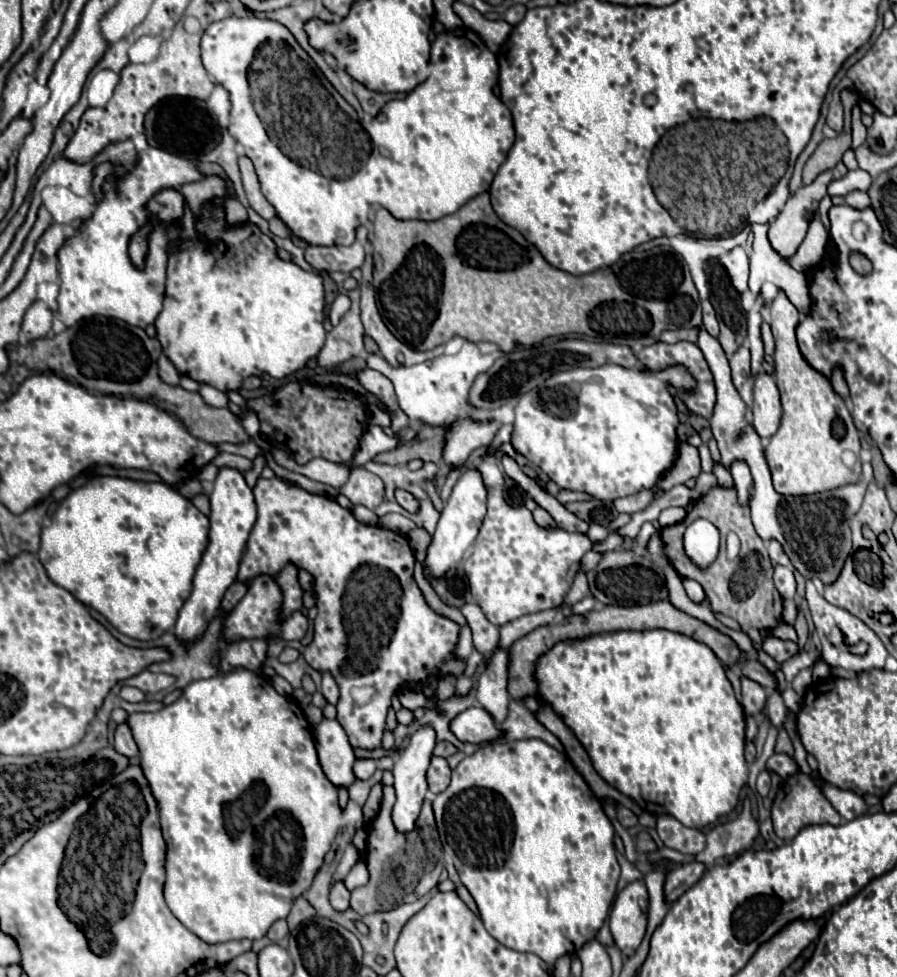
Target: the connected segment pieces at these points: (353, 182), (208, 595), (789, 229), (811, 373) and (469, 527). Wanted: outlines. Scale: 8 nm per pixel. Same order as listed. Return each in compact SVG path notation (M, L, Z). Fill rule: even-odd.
M228 17L212 23L204 31L202 63L204 69L214 77L214 81L230 93L232 111L228 131L252 159L264 197L296 237L304 239L310 245L352 245L352 241L356 239L356 229L368 221L372 203L382 203L382 207L388 209L396 219L436 221L440 217L456 213L456 209L460 209L466 201L488 191L498 167L506 161L508 151L514 145L514 127L508 107L494 95L494 85L498 83L496 55L484 45L478 33L468 27L440 33L431 44L428 79L422 81L412 93L408 93L406 99L392 99L382 107L370 127L364 129L362 157L354 153L354 147L348 147L348 153L334 151L336 161L332 159L330 169L308 169L288 159L268 137L264 123L254 111L248 87L248 69L260 45L278 41L288 41L292 49L298 47L292 33L276 21L258 17Z
M220 467L218 477L214 481L214 489L210 493L210 505L212 505L210 539L202 555L202 563L194 575L192 595L186 599L184 607L180 609L180 617L174 627L174 633L180 639L188 639L188 641L194 641L204 633L208 621L220 607L224 591L236 581L238 565L246 549L248 535L256 523L256 503L254 503L252 489L246 485L242 471L238 471L236 467Z
M838 163L834 169L830 171L824 171L822 175L818 175L810 185L804 185L800 187L794 195L790 195L790 199L786 201L782 213L774 219L774 223L770 223L770 229L768 229L768 241L772 245L772 249L776 249L776 253L780 253L780 257L784 257L784 261L788 261L800 247L804 235L806 235L806 229L808 229L808 221L810 221L810 213L814 215L818 211L818 203L820 199L826 195L826 187L830 181L834 179L842 179L844 175L848 173L846 165L844 163ZM810 205L812 205L812 211L810 211Z
M780 291L772 303L772 333L776 339L776 385L782 397L782 423L764 449L774 489L782 495L814 495L848 483L858 483L862 462L860 437L846 401L832 391L830 381L814 371L796 345L798 309Z
M470 467L466 469L458 483L452 489L450 499L446 501L436 533L432 537L432 545L428 547L428 555L426 555L426 573L434 575L434 577L442 577L448 569L454 569L456 563L464 557L464 553L470 549L470 545L474 543L474 539L478 537L484 513L486 513L486 495L488 489L482 481L482 475L478 469Z

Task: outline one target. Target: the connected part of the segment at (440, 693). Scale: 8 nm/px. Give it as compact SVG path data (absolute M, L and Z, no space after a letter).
M446 675L444 679L440 679L440 681L438 681L438 687L436 687L434 697L436 697L436 699L440 699L440 701L450 699L450 697L454 695L454 683L456 683L456 679L454 679L454 677L450 677L450 675Z

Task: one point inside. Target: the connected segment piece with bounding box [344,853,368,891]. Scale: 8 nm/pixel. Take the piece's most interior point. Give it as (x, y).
(358, 876)

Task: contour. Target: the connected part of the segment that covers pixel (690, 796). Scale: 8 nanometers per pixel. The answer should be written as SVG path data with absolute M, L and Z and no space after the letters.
M652 629L652 631L616 631L616 633L604 633L594 635L588 639L576 639L576 641L562 641L554 645L546 655L538 659L536 665L536 679L538 679L538 691L544 701L548 701L556 713L562 715L564 723L574 731L586 753L590 755L590 761L598 775L608 781L614 789L634 799L646 813L652 815L672 815L682 825L690 827L690 821L696 829L702 829L706 825L716 823L720 817L730 815L740 799L740 789L748 781L748 767L744 761L744 711L738 703L730 681L726 679L726 673L718 661L718 657L702 643L664 629Z

